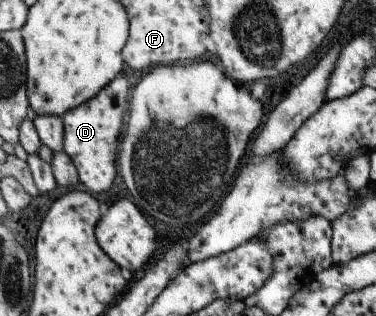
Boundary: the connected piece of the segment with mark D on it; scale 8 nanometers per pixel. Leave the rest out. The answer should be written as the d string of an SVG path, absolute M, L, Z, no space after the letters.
M116 76L94 97L61 115L63 152L74 164L79 182L88 189L88 192L104 193L112 187L112 181L118 177L115 165L117 143L120 141L122 113L127 110L130 94L128 81L124 77Z

